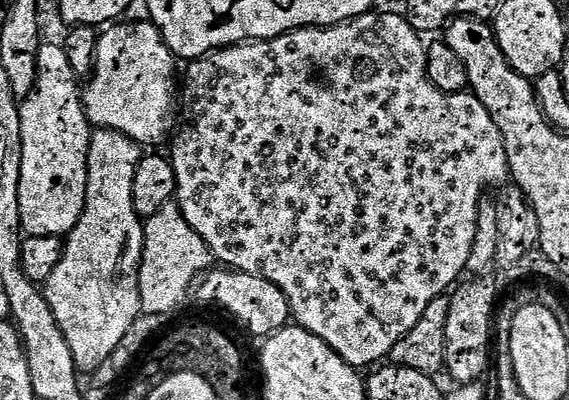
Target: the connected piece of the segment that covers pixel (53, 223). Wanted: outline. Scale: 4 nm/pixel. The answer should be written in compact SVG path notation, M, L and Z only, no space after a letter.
M41 43L36 81L20 106L22 170L18 186L20 226L29 237L67 237L84 215L88 178L88 147L93 125L84 113L82 88L66 58L63 43Z

